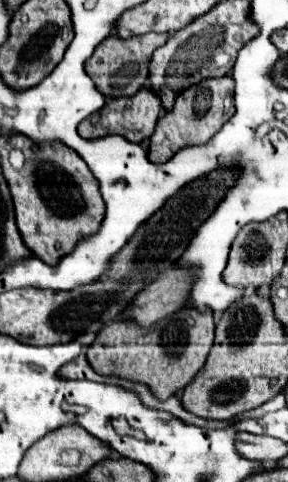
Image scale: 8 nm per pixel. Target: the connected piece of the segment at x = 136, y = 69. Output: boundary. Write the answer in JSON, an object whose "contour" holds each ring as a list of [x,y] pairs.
{"contour":[[[147,32],[141,36],[133,36],[129,40],[121,40],[117,36],[105,38],[97,48],[95,54],[85,62],[85,70],[95,82],[97,90],[107,96],[107,98],[119,98],[119,96],[133,96],[141,88],[149,86],[149,62],[151,54],[167,42],[169,34],[157,34],[157,32]]]}

